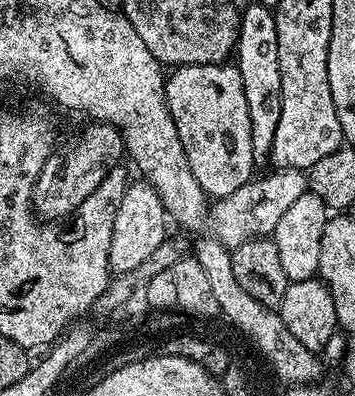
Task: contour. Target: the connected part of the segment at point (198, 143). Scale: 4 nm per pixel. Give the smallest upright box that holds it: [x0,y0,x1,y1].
[165,63,257,199]

